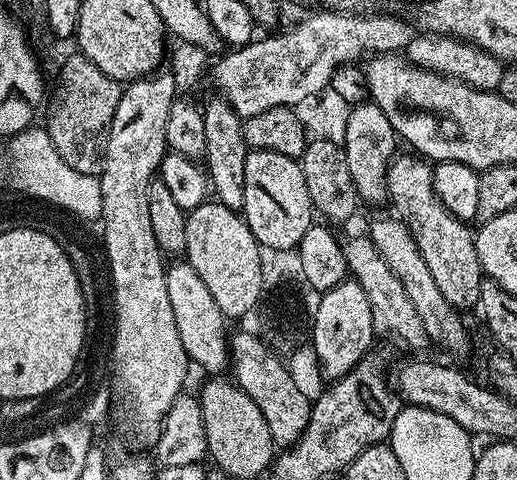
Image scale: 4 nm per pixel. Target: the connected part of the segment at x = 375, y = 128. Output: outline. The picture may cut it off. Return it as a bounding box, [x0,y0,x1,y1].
[341,102,400,204]

